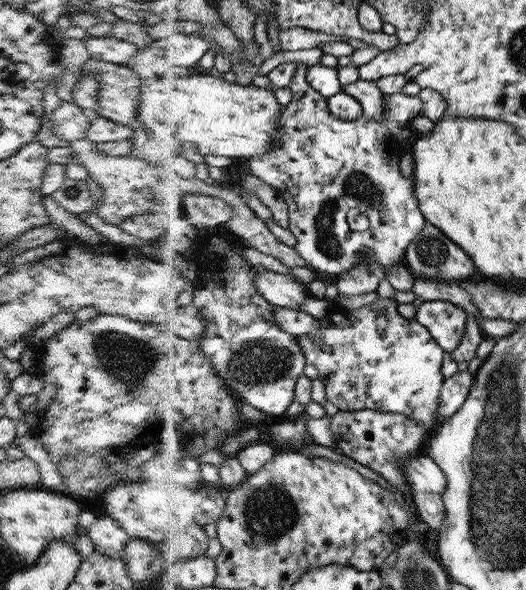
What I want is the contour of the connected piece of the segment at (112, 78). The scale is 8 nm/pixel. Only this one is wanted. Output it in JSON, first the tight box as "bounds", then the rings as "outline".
{"bounds":[79,59,142,127],"outline":[[[91,59],[83,65],[79,77],[95,71],[99,71],[95,73],[99,76],[98,115],[135,127],[141,94],[139,86],[142,80],[139,75],[125,64]]]}

